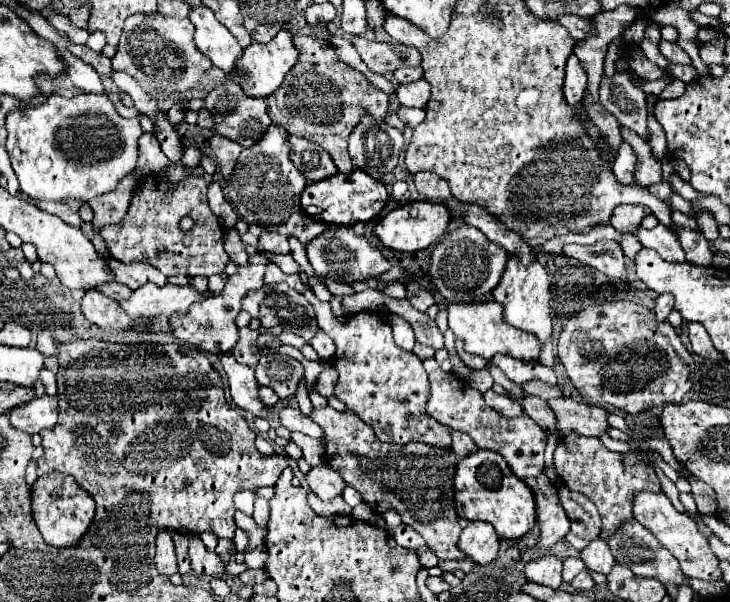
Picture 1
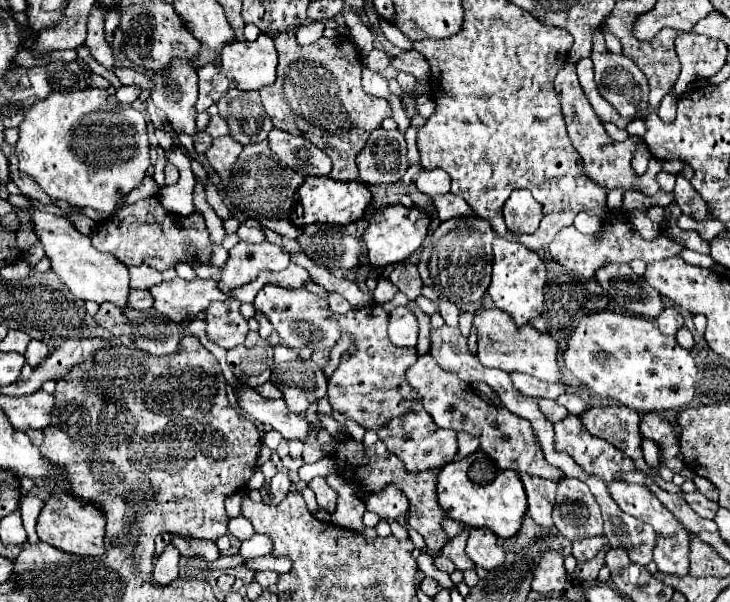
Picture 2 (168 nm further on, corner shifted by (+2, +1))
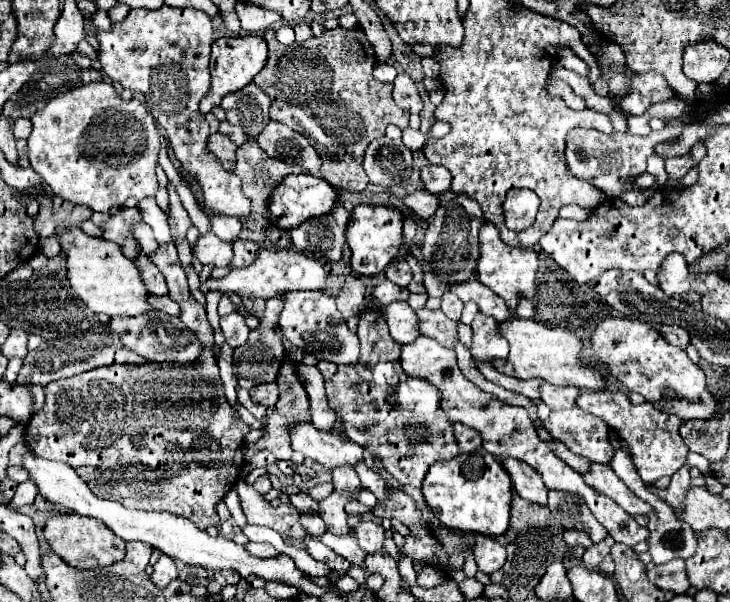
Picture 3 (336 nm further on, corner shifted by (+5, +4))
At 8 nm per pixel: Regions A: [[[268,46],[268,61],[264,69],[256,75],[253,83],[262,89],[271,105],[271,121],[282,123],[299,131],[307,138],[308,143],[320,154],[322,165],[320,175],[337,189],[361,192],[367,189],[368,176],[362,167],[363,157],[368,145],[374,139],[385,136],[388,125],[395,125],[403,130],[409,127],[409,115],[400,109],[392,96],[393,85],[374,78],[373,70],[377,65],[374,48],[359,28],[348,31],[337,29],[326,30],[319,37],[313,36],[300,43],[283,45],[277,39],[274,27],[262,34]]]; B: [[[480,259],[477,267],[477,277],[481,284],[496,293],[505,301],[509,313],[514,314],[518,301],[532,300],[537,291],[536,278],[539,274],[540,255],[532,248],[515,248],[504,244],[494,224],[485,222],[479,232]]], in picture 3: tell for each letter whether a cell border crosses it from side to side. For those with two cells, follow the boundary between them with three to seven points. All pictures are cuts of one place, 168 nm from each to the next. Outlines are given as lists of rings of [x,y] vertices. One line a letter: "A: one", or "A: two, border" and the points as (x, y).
A: one
B: one

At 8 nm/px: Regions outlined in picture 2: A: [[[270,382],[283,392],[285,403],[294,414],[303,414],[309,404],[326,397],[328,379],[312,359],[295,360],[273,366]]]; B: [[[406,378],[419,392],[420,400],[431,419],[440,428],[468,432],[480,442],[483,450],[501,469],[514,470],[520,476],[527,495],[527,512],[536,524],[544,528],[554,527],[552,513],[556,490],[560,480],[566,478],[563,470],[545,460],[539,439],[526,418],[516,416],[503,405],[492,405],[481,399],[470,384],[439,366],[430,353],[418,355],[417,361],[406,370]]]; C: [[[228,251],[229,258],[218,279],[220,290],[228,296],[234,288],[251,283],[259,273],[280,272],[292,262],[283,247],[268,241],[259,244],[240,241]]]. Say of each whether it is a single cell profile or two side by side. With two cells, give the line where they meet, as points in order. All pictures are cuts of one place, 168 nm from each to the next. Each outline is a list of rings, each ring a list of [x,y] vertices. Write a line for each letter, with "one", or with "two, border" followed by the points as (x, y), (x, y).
A: one
B: two, border (518, 473), (525, 471), (528, 474), (552, 479), (557, 483)
C: one

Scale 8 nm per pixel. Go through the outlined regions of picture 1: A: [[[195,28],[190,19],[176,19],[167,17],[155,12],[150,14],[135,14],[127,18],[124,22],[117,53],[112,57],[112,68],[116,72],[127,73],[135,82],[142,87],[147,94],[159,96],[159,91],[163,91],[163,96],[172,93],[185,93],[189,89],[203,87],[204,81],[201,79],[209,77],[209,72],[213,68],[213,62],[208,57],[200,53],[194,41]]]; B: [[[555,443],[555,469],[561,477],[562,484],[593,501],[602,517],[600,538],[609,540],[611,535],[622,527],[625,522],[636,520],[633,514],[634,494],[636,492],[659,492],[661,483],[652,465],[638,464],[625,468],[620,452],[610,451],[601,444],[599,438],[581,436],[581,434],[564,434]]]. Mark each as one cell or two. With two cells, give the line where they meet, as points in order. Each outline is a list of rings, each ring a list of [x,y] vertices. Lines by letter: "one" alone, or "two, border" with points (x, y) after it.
A: one
B: one

